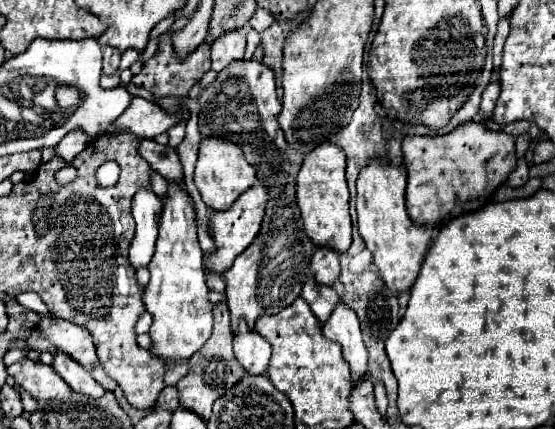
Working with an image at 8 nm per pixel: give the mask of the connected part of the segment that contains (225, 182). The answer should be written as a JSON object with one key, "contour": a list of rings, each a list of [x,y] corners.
{"contour":[[[203,138],[199,144],[199,158],[195,166],[195,184],[207,208],[211,210],[227,210],[247,188],[255,182],[255,168],[245,160],[241,148],[227,140],[219,138]]]}

